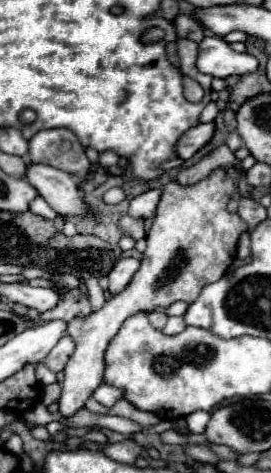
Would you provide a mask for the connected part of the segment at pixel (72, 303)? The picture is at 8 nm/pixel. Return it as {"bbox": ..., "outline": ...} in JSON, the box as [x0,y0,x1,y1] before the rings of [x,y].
{"bbox":[22,278,92,322],"outline":[[[48,278],[48,282],[50,282],[50,286],[56,288],[56,292],[60,294],[58,304],[56,304],[54,308],[50,308],[50,310],[38,314],[36,318],[22,316],[22,320],[32,320],[32,322],[50,322],[50,320],[60,318],[60,320],[70,322],[70,320],[76,318],[78,314],[90,314],[92,308],[90,308],[88,294],[86,294],[84,290],[80,290],[80,286],[78,286],[78,288],[68,288],[68,286],[64,286],[64,284],[60,284],[60,282],[52,280],[52,278]]]}

